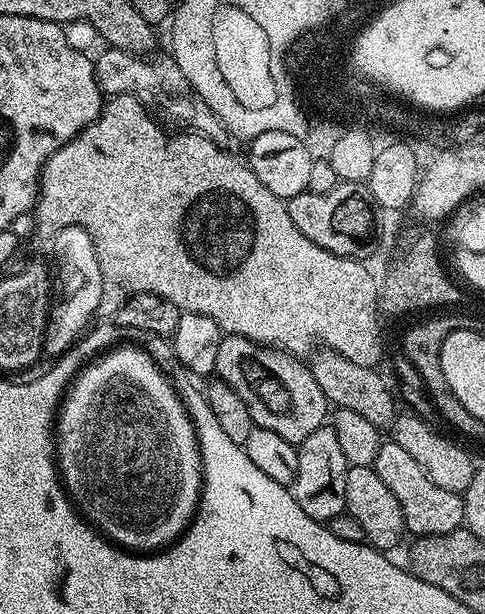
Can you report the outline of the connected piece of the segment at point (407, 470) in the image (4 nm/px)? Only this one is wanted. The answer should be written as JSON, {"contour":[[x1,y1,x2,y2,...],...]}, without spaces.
{"contour":[[385,440,377,452,374,468,377,476,381,476,381,481,388,486,389,492,397,496,397,504,401,504,401,512,405,516,408,535,421,538,441,536,464,525,462,497,433,484,425,468,421,468,421,464,417,464,417,460,413,460,413,456,401,448,401,444]]}

